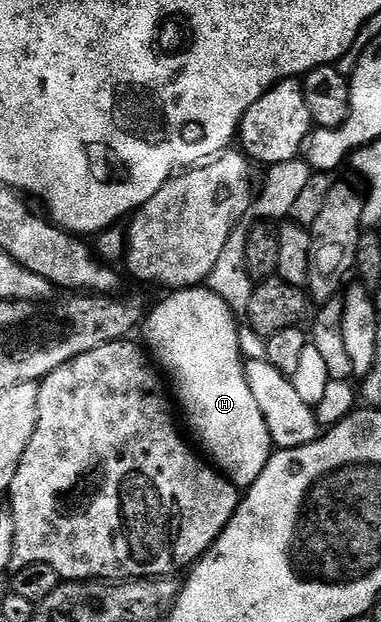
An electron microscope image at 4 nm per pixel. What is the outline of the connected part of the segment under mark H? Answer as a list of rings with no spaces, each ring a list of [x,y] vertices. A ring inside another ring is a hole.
[[[210,287],[180,289],[166,296],[170,297],[164,298],[151,313],[149,310],[145,318],[145,348],[164,373],[166,368],[165,376],[174,380],[174,389],[178,392],[177,408],[178,405],[182,408],[182,417],[187,425],[185,428],[188,433],[190,428],[189,436],[196,445],[198,440],[197,448],[203,454],[207,453],[205,456],[226,480],[231,481],[238,490],[245,491],[252,483],[256,483],[256,479],[260,479],[264,467],[270,462],[272,442],[264,415],[260,415],[260,407],[256,407],[256,399],[252,399],[252,391],[248,387],[242,345],[238,342],[238,325],[234,322],[237,321],[236,315],[228,303],[224,303],[222,296]]]

